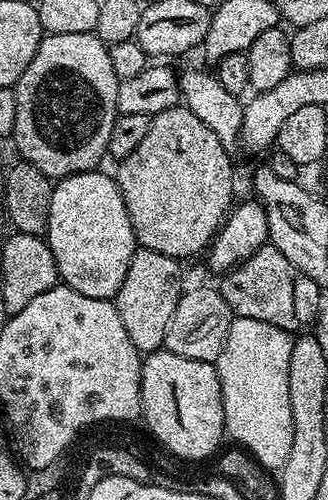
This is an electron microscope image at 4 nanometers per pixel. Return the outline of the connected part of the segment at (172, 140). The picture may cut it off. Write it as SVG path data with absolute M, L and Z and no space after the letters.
M187 107L167 109L155 114L150 123L150 131L135 151L130 151L115 170L116 185L120 188L126 211L130 215L132 230L139 248L162 251L177 259L203 254L211 245L213 237L224 224L232 201L232 161L229 150L222 147L218 135L198 119Z

